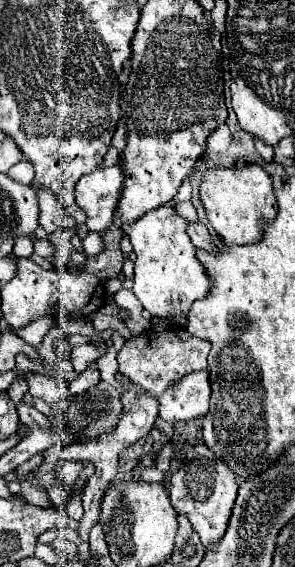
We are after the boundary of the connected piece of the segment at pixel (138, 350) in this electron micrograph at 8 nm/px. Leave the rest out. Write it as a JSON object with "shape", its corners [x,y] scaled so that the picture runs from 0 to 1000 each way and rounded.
{"shape":[[[576,578],[556,586],[488,586],[454,596],[434,596],[414,617],[400,621],[400,656],[454,670],[475,684],[488,684],[508,698],[536,702],[563,684],[583,684],[583,677],[603,677],[617,663],[692,653],[698,649],[698,628],[705,628],[712,607],[698,600],[651,593],[624,578]]]}

